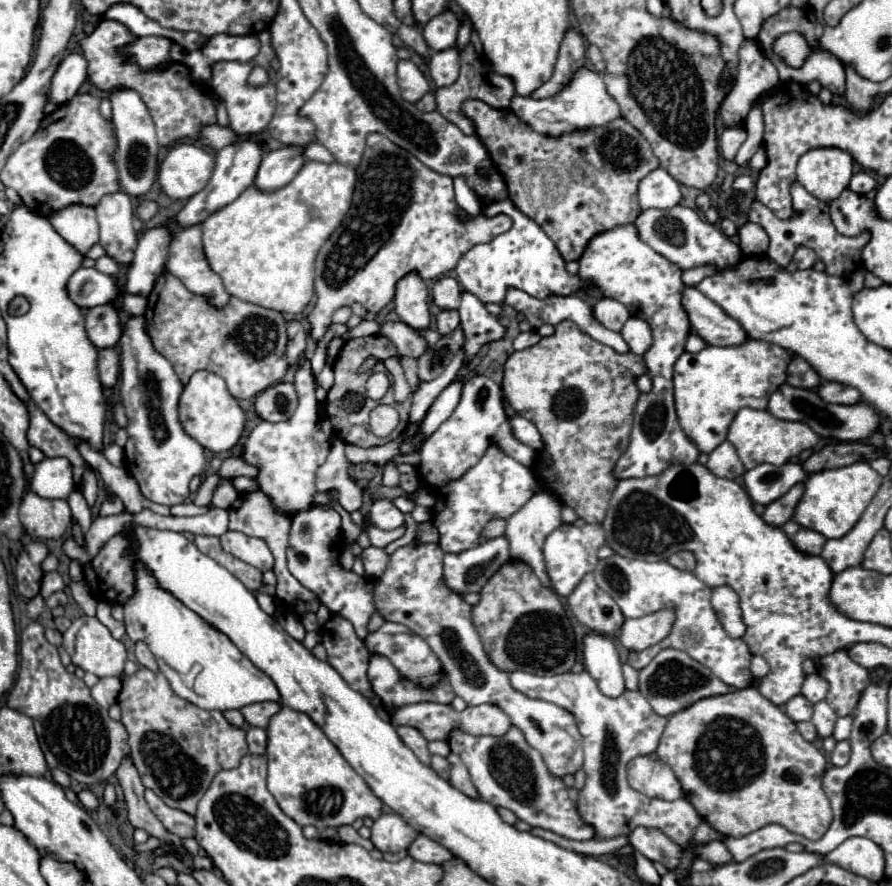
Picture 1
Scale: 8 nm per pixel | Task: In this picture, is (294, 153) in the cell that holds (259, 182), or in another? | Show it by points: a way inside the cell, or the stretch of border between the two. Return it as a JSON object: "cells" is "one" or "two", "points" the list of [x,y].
{"cells":"one","points":[[270,163]]}

